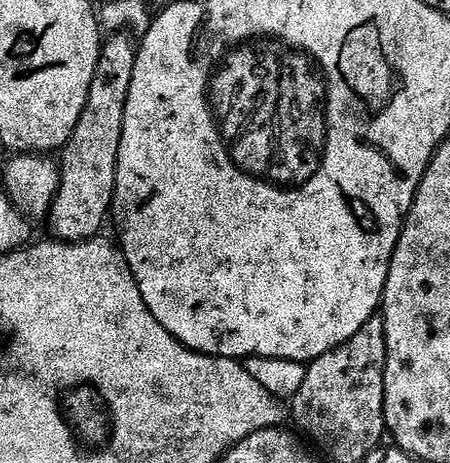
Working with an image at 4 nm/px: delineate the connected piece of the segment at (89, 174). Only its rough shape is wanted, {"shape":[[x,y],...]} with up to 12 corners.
{"shape":[[103,45],[60,155],[54,230],[93,239],[112,210],[137,49]]}

